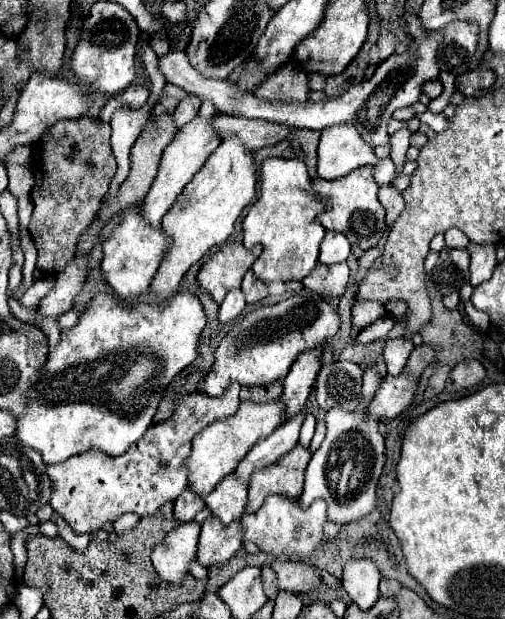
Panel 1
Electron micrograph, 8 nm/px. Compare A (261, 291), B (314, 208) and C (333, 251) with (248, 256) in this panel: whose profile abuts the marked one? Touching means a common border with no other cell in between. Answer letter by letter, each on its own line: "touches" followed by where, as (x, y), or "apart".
A: touches (243, 278)
B: touches (251, 247)
C: apart

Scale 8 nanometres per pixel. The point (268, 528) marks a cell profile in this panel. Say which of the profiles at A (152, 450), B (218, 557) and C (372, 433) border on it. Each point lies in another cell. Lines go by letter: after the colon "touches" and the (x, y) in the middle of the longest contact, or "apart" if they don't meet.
A: apart
B: touches (242, 524)
C: touches (311, 505)

